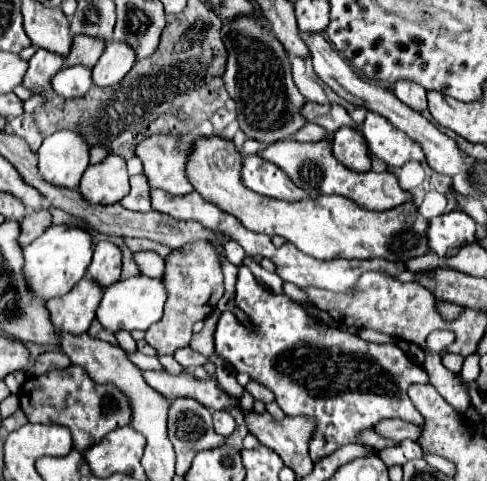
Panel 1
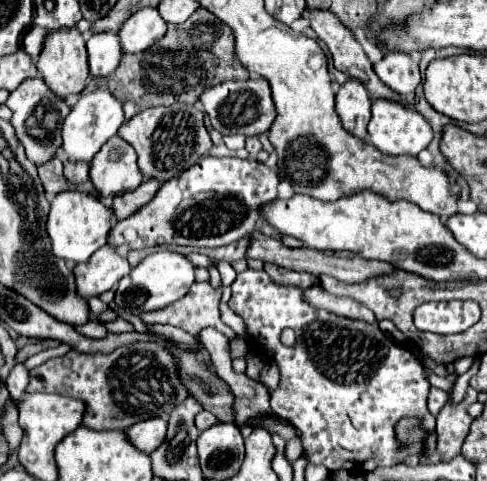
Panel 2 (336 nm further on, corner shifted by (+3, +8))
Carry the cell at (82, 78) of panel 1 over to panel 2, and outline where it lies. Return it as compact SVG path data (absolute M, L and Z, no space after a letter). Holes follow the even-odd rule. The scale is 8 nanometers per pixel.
M113 32L93 34L87 40L87 52L89 52L89 74L109 76L121 60L121 48L119 48L117 34Z

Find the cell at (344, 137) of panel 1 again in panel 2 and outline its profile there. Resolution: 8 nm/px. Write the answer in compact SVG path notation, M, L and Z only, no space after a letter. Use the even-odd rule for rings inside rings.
M349 80L345 82L337 96L335 96L335 110L341 118L343 128L357 136L357 138L365 138L367 136L367 120L371 116L371 98L365 90L365 86L357 80Z

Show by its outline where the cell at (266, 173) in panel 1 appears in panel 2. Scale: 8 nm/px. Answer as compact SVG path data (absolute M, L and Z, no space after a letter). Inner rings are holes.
M205 156L175 180L163 182L155 198L139 212L119 220L109 232L109 246L141 250L155 244L181 244L191 248L231 244L255 230L259 208L277 198L277 186L277 172L257 160Z

